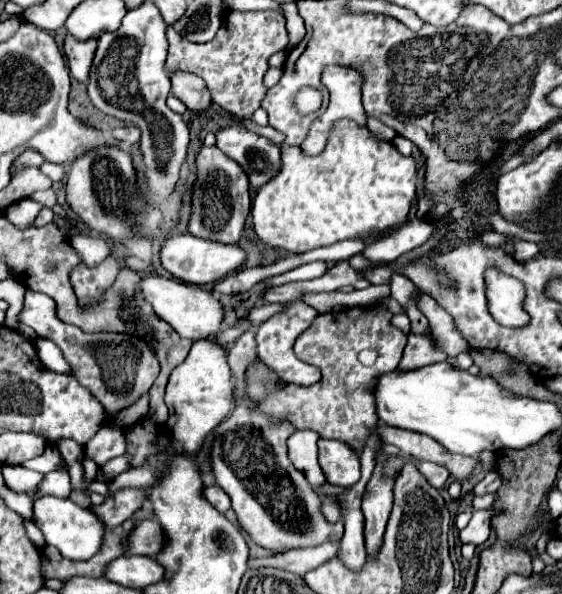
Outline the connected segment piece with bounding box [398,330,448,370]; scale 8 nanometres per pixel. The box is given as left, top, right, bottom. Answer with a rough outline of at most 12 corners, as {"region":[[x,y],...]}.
{"region":[[432,332],[408,334],[400,370],[422,368],[448,356]]}

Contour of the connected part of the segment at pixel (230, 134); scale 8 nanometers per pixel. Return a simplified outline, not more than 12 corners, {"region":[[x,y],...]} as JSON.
{"region":[[242,126],[218,130],[216,146],[254,188],[282,166],[280,148]]}

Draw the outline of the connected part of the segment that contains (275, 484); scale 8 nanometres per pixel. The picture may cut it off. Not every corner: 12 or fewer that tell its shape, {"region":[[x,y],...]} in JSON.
{"region":[[254,332],[228,354],[236,406],[212,468],[250,538],[272,552],[338,542],[344,522],[288,460],[288,422],[252,412]]}

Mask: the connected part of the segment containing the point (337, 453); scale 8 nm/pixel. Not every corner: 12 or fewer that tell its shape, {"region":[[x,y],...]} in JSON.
{"region":[[318,440],[330,484],[360,480],[360,452],[342,440]]}

